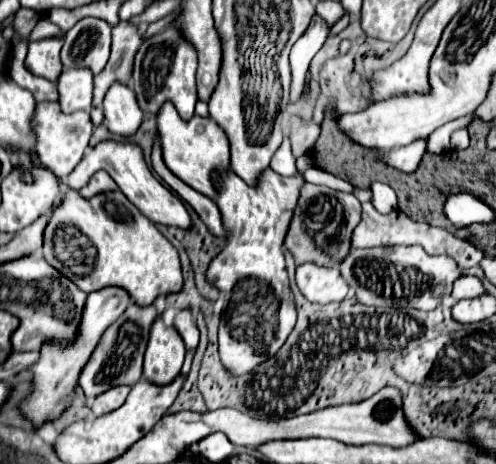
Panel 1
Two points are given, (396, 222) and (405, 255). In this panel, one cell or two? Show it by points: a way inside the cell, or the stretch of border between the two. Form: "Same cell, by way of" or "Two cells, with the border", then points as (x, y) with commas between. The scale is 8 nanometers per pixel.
Two cells, with the border (353, 249), (418, 245), (426, 251), (426, 254), (451, 256), (460, 265), (460, 268), (467, 272)

